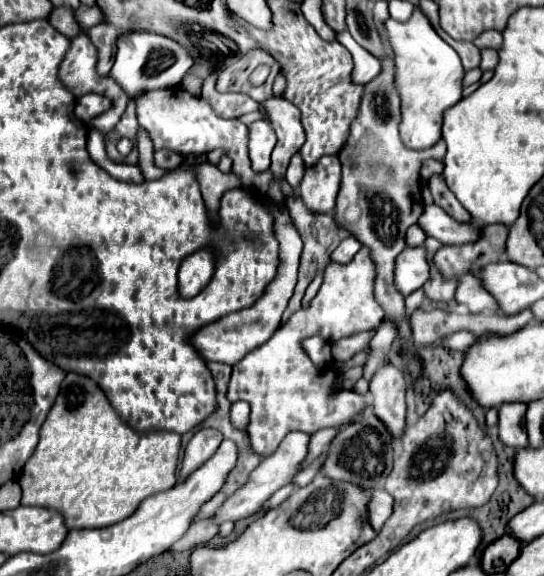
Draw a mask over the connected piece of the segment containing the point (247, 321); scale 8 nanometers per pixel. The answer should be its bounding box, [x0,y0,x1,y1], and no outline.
[190,197,302,365]

